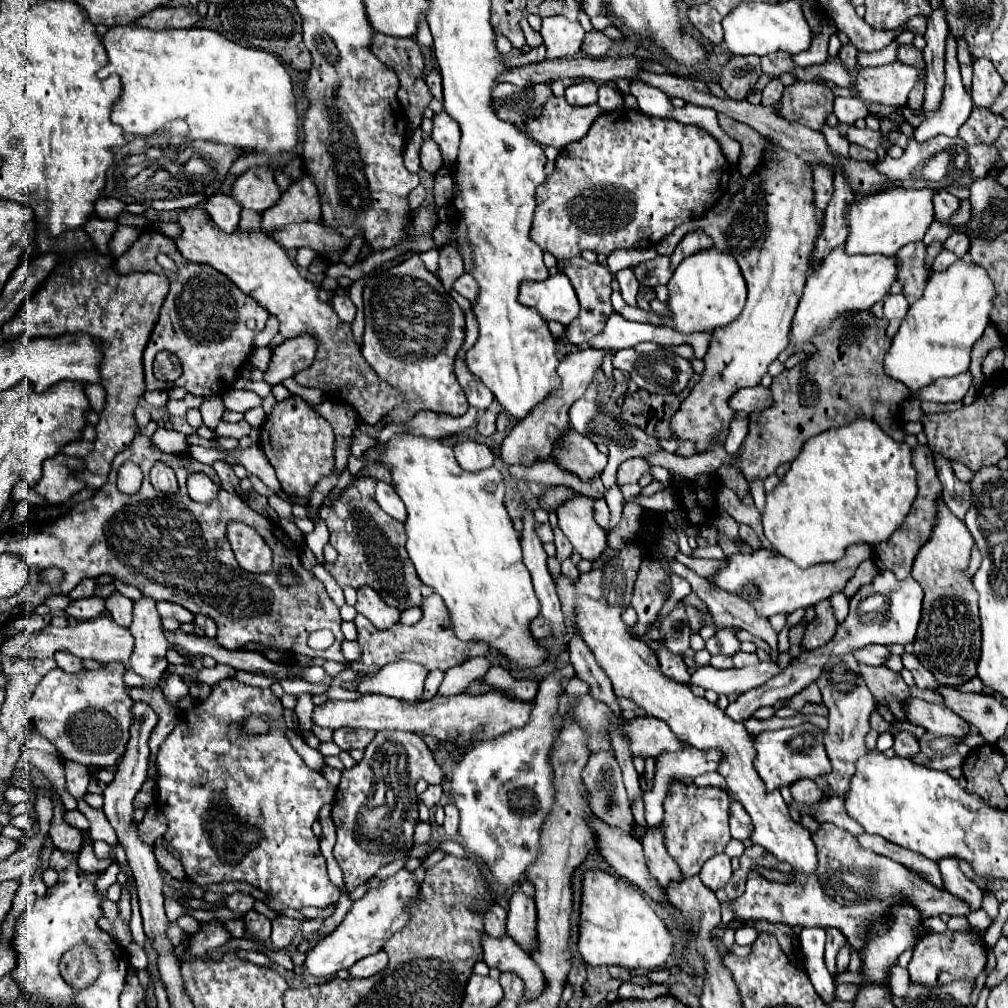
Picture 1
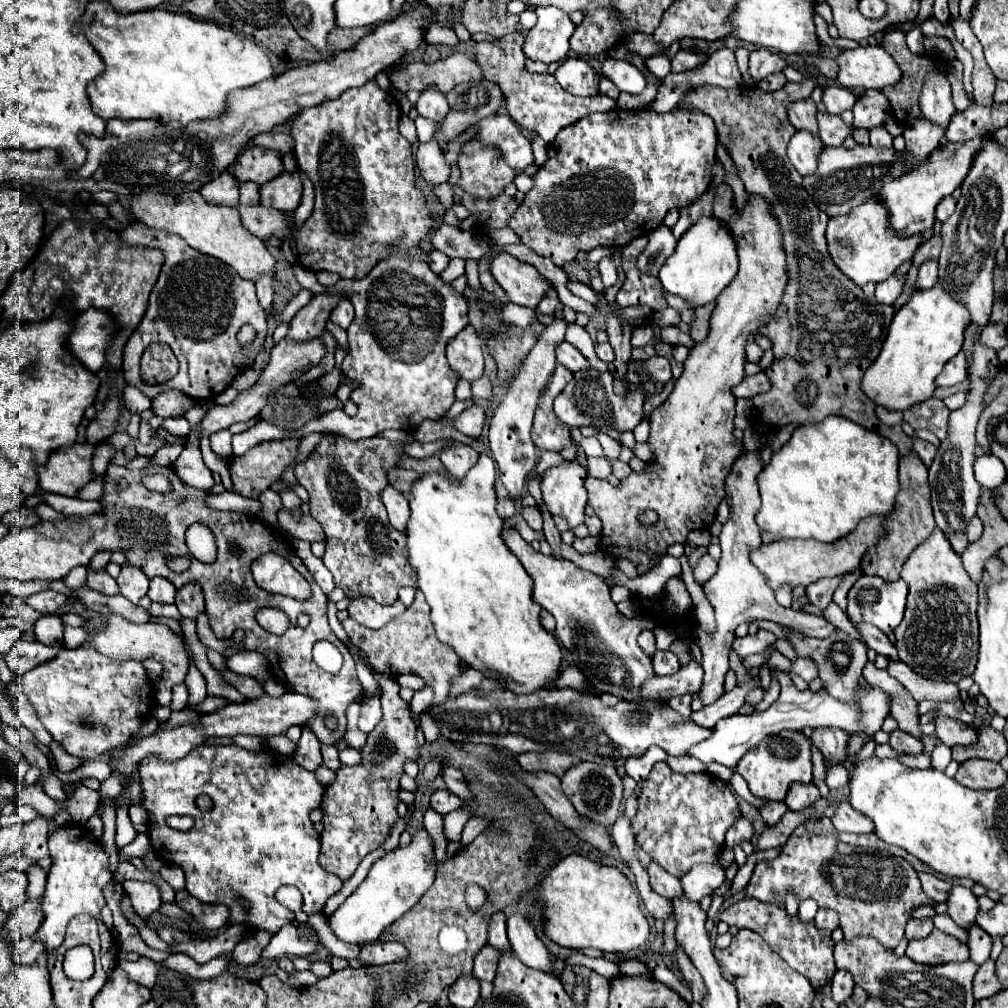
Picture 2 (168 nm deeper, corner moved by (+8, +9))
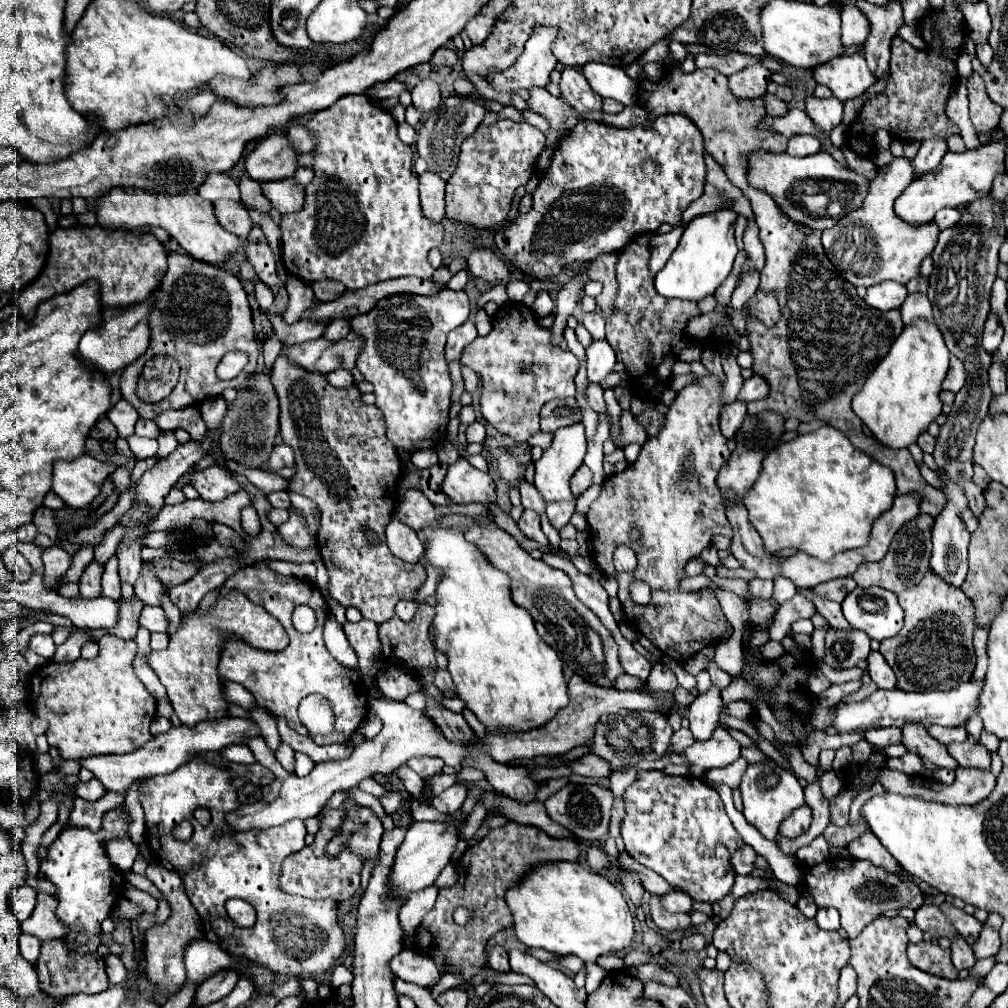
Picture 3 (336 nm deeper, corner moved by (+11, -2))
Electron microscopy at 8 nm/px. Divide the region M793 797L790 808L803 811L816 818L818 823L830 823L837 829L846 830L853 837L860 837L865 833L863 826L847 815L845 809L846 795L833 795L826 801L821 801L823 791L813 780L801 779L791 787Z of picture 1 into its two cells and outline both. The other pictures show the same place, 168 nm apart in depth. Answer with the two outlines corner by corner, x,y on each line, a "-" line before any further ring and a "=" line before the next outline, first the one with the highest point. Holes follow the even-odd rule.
801,779
791,787
791,795
794,801
800,805
810,806
821,801
823,791
813,780
=
833,795
828,797
826,801
820,801
810,806
792,801
790,808
812,815
818,823
834,824
837,829
846,830
846,833
851,833
853,837
860,837
865,833
865,830
859,822
847,815
845,799
846,795

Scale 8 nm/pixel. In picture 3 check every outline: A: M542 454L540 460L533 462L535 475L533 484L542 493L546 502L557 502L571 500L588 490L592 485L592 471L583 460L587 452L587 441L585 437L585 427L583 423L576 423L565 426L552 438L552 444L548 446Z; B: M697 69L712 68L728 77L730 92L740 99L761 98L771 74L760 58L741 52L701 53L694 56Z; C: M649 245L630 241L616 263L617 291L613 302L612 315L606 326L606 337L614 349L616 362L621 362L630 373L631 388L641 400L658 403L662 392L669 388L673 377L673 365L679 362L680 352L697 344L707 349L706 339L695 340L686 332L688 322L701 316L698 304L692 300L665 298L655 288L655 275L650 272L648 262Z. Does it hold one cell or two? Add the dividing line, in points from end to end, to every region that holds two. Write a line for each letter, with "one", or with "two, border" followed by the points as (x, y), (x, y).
A: two, border (583, 463), (569, 480), (569, 489), (575, 497)
B: two, border (760, 63), (756, 62), (745, 66), (728, 77)
C: one

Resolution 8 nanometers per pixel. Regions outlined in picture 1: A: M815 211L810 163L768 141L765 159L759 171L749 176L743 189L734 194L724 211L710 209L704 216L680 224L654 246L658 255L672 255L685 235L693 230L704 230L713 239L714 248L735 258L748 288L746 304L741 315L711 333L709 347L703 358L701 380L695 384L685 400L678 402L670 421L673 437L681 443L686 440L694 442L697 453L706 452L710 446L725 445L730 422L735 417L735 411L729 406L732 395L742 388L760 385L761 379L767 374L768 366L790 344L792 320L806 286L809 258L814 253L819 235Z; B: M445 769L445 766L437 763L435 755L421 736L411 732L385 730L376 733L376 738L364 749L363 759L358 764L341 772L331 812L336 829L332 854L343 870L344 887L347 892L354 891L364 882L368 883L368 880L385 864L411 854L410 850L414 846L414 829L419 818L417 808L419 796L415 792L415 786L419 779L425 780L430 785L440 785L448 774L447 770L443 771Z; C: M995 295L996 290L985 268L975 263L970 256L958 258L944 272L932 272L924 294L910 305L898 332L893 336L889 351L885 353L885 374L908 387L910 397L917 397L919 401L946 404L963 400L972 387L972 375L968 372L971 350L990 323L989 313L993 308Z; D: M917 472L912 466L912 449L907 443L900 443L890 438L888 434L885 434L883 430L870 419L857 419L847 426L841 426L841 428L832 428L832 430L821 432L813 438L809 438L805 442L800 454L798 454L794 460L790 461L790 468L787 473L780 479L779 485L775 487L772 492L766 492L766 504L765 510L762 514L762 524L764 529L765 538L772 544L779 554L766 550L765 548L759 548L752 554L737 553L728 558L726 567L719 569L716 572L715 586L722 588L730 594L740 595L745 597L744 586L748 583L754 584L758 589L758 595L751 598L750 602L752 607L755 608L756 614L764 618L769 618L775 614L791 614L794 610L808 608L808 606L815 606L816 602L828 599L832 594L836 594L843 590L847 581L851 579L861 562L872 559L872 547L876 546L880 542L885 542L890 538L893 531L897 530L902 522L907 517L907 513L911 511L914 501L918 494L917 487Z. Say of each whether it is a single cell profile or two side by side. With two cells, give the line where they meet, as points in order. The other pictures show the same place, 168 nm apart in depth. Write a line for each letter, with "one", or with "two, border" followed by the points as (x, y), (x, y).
A: one
B: one
C: two, border (967, 371), (950, 377), (941, 377), (933, 381), (923, 387), (917, 393), (917, 397)
D: two, border (871, 547), (864, 542), (853, 543), (838, 559), (804, 567), (779, 554)

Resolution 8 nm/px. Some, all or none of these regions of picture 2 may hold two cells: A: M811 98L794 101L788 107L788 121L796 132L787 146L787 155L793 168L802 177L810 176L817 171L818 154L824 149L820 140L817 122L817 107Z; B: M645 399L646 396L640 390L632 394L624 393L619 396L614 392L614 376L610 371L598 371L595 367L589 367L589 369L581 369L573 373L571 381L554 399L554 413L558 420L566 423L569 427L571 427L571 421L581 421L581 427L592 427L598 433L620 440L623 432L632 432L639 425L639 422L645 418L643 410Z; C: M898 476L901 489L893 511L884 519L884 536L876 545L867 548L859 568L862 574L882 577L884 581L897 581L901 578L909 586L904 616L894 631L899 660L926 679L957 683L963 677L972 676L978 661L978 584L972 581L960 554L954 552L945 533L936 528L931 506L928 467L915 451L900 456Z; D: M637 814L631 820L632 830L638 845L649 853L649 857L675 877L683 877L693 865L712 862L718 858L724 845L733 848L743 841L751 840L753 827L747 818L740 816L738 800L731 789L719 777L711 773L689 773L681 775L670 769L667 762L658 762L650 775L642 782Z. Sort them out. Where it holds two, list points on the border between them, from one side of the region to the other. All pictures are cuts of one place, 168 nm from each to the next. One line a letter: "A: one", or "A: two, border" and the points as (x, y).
A: two, border (796, 130), (805, 129), (819, 138)
B: one
C: two, border (935, 527), (929, 536), (908, 555), (902, 564), (900, 577)
D: two, border (740, 816), (725, 831), (725, 844)

